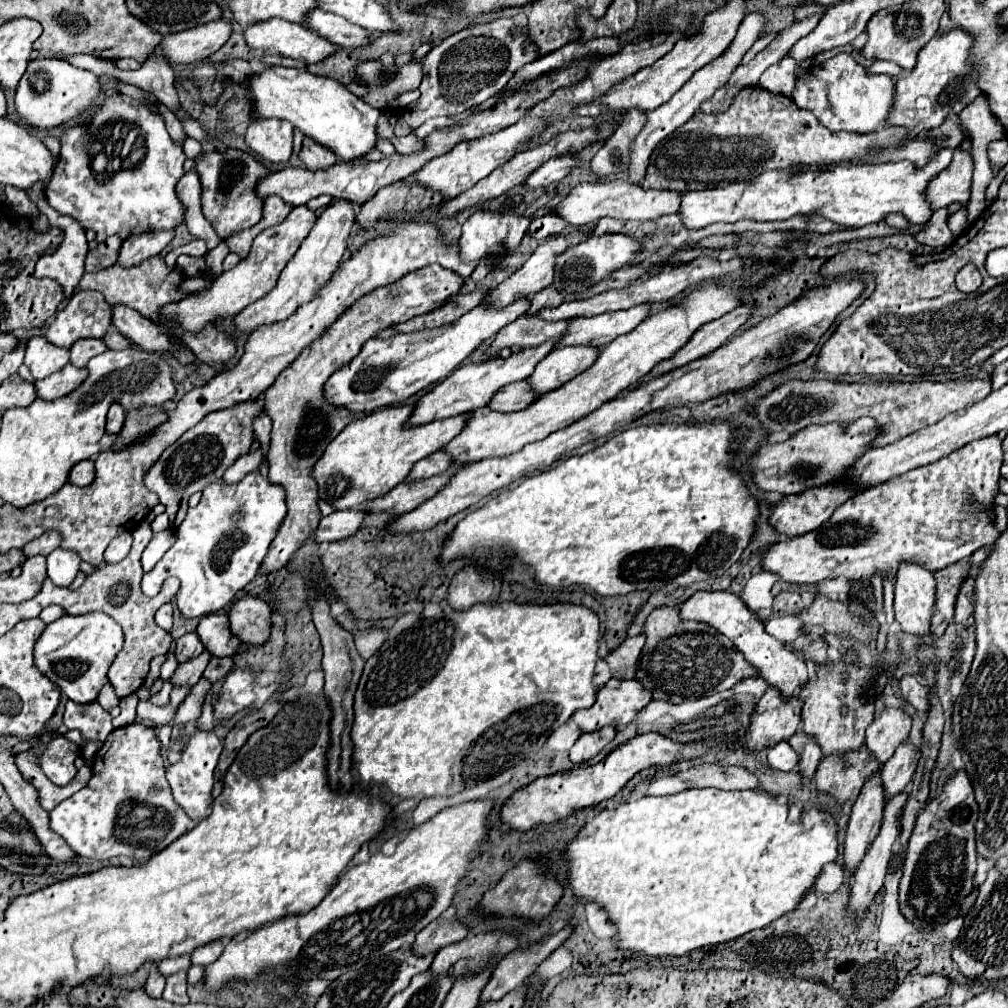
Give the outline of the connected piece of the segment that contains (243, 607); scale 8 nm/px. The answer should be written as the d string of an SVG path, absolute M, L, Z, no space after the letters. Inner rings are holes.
M255 596L239 598L229 612L231 632L249 646L261 646L271 634L271 606Z

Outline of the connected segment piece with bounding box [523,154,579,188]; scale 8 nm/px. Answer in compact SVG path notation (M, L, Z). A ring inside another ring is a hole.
M569 154L569 158L553 158L549 162L545 162L543 166L539 166L537 170L533 170L527 176L527 180L523 182L523 186L525 188L545 188L545 186L549 186L553 182L559 182L577 164L579 164L577 156L573 156L573 154Z

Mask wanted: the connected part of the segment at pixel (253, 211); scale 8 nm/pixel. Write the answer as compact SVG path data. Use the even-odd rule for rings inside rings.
M231 148L223 154L221 152L203 154L197 160L197 172L201 178L201 186L203 186L203 194L201 194L203 216L211 222L211 226L219 238L225 240L231 234L247 230L259 222L263 200L257 198L257 194L253 192L253 186L261 174L267 174L267 170L261 162L257 162L247 152ZM239 198L243 198L245 202L237 202Z

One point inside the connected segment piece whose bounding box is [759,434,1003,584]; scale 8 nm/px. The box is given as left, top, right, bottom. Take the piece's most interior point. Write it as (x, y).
(919, 517)

